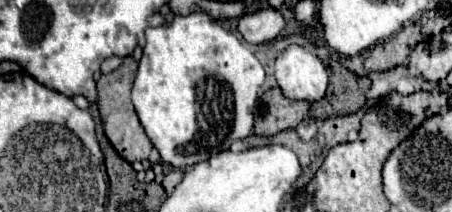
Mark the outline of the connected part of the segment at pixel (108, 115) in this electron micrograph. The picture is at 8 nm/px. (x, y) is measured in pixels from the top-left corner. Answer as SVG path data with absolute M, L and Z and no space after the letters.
M128 56L122 60L122 64L114 72L104 74L98 80L98 108L100 108L100 116L104 122L104 132L106 132L108 140L112 142L112 146L118 150L118 154L122 158L126 158L128 162L136 162L136 160L144 162L144 160L148 160L150 150L152 150L152 142L146 136L146 132L138 120L138 114L130 102L130 88L136 78L136 70L138 70L138 62L132 56Z

